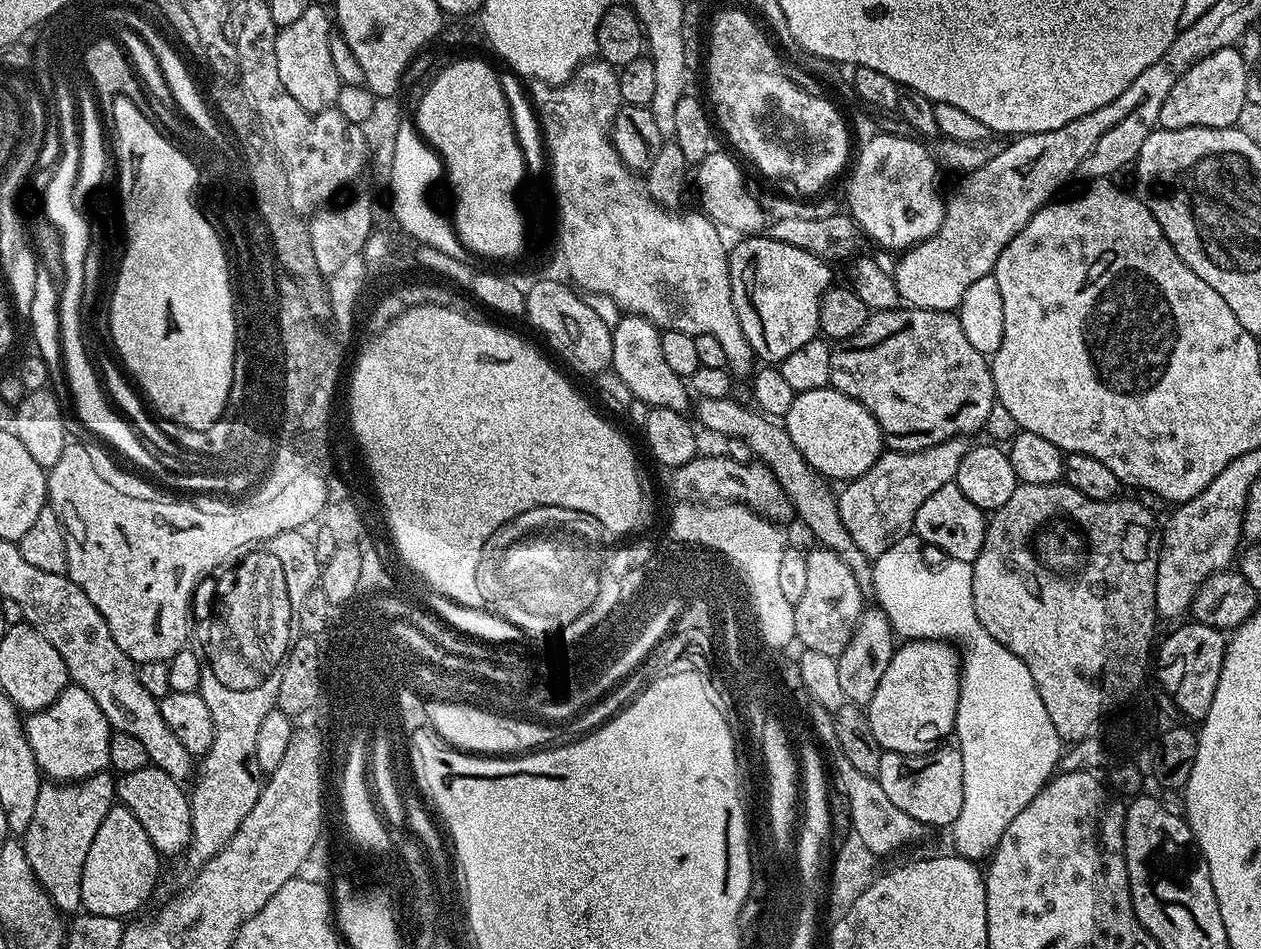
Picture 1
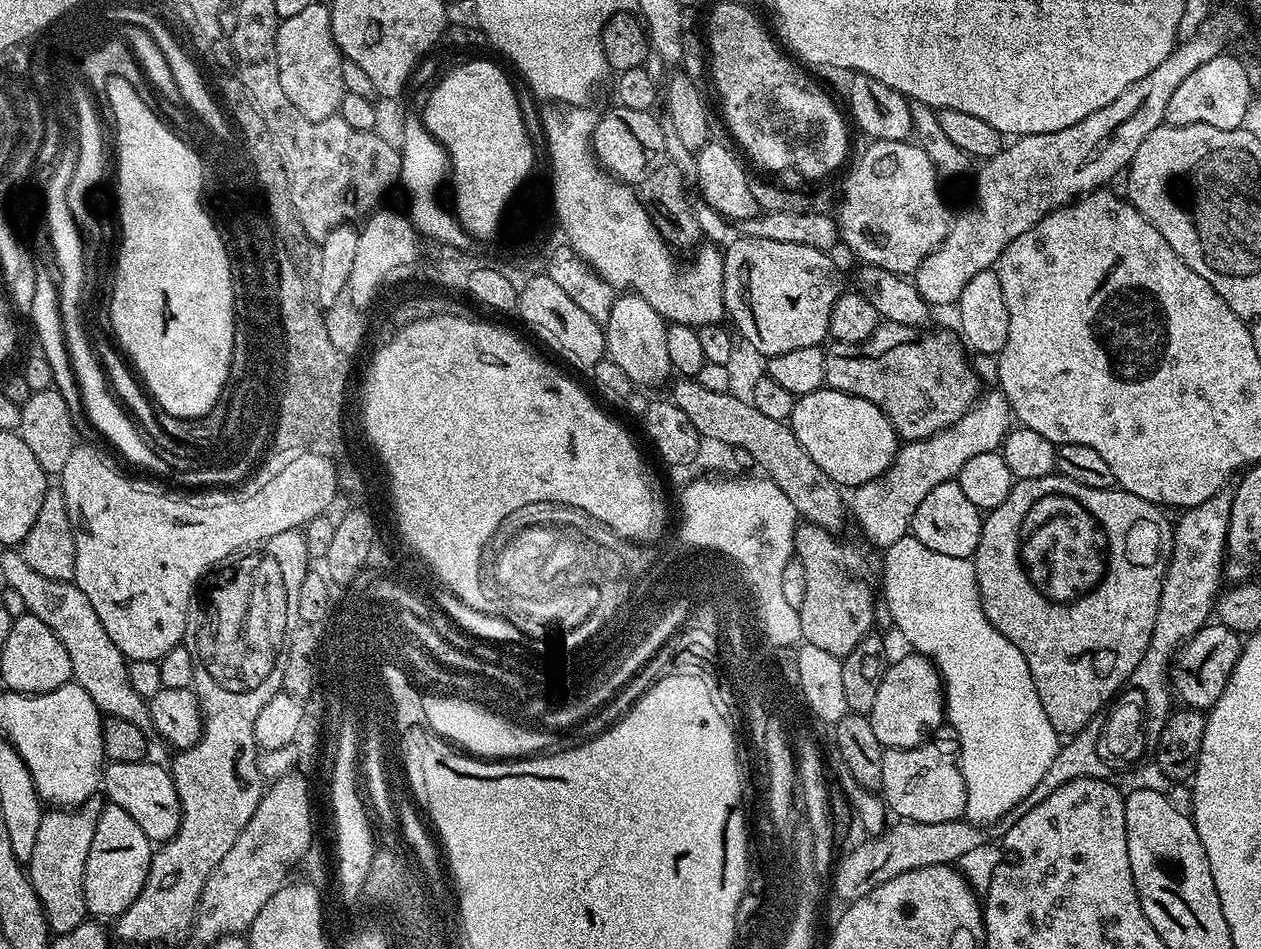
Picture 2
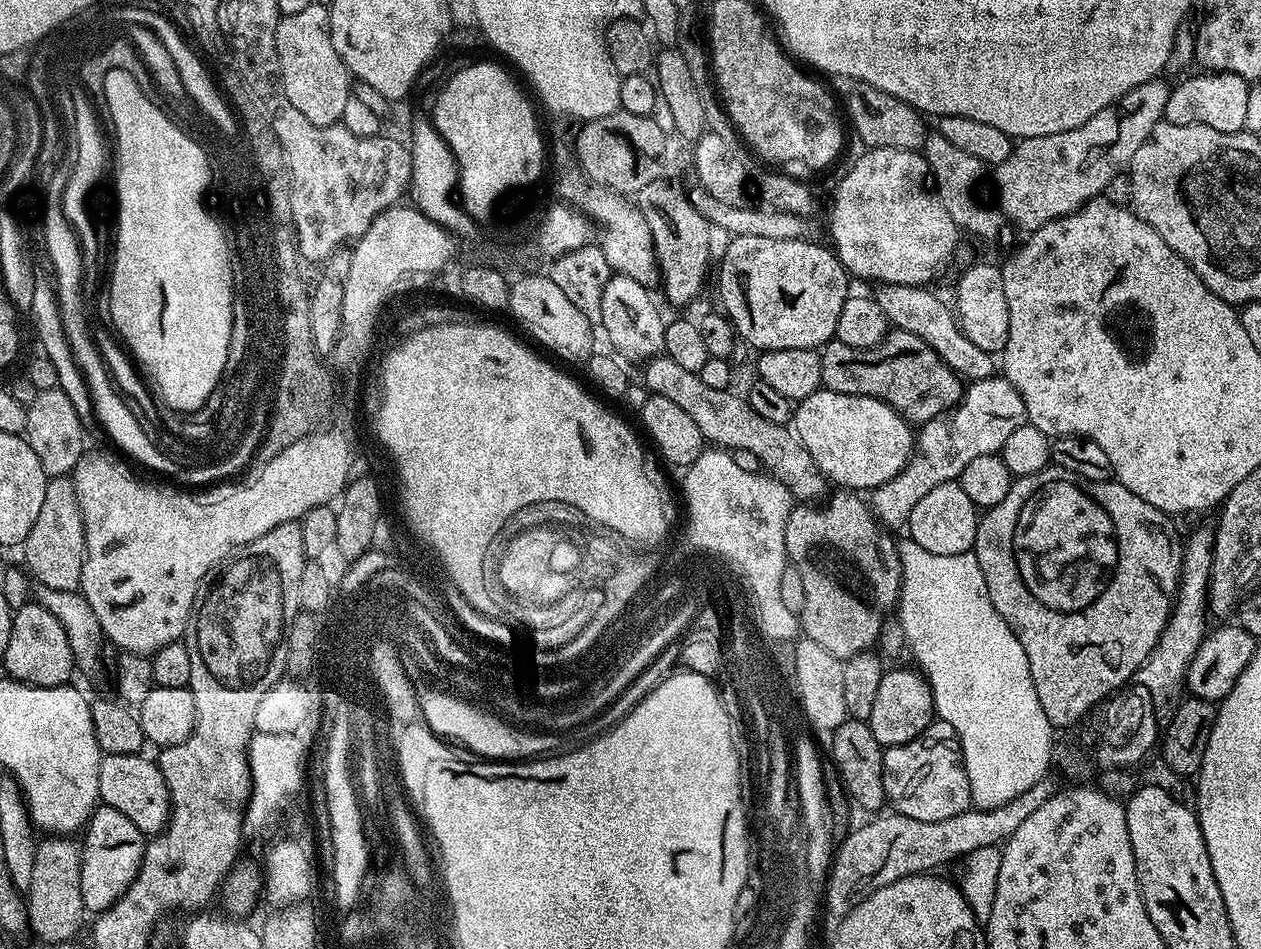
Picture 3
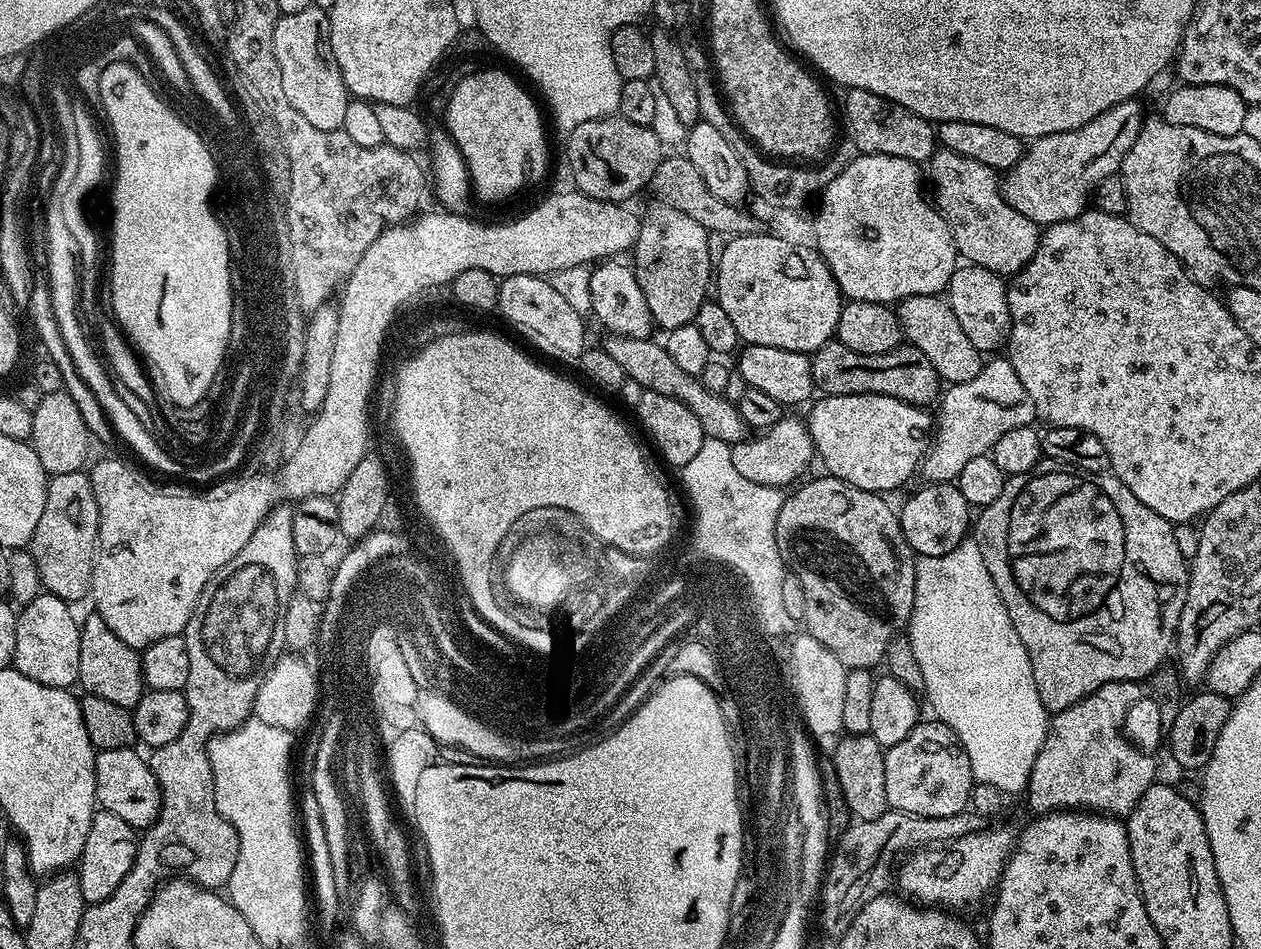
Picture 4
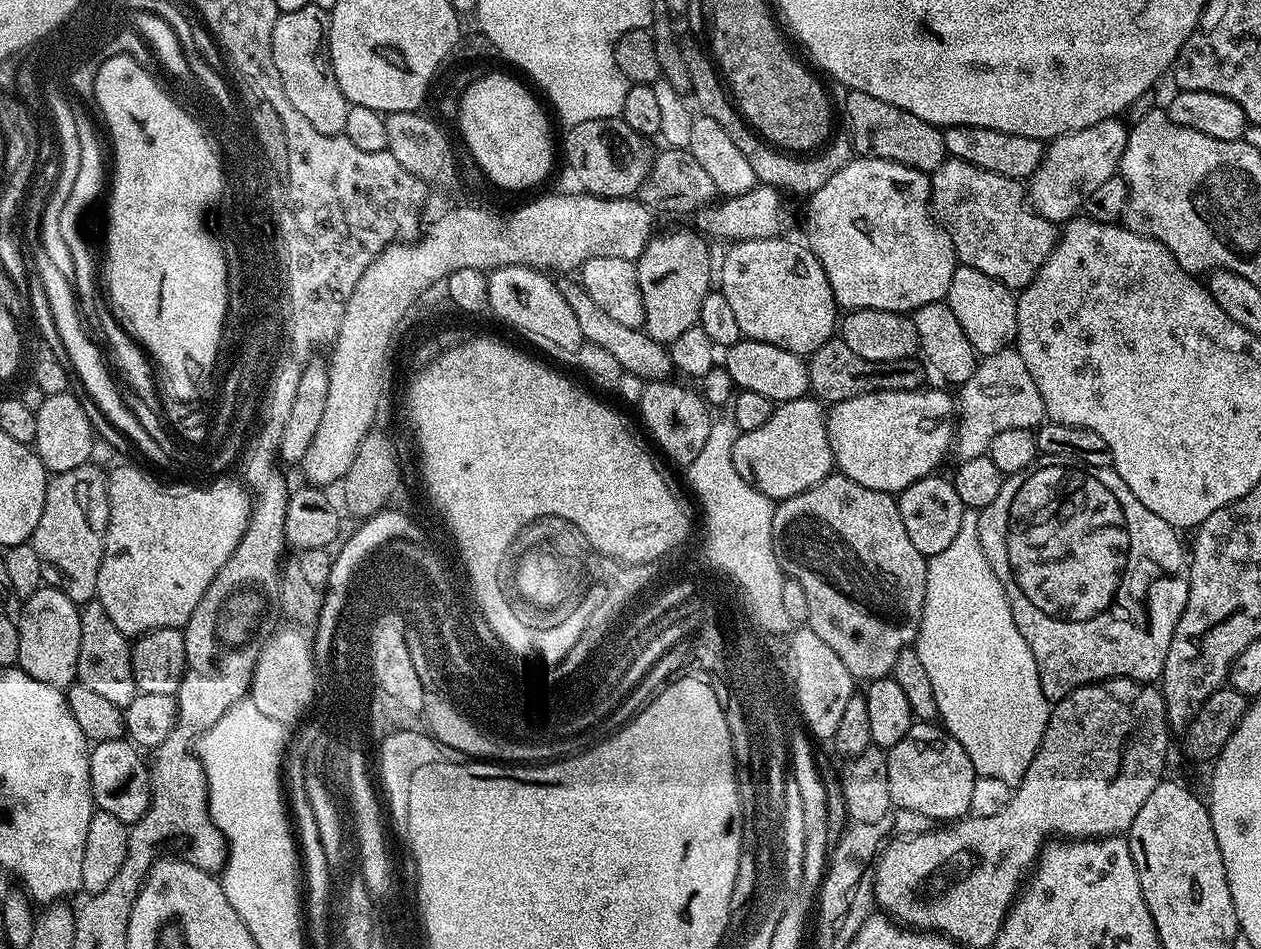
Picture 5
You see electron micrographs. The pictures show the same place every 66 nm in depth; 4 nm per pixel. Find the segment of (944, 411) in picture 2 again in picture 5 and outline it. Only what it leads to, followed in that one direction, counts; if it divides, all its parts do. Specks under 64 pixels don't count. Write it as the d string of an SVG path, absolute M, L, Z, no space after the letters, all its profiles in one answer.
M839 338L827 340L818 350L807 357L808 386L813 397L827 402L829 405L842 402L846 398L861 396L867 392L879 392L886 388L898 390L916 390L921 387L920 368L915 359L890 362L870 362L861 358L846 346L846 342Z

